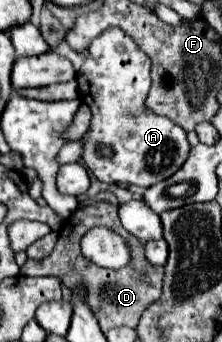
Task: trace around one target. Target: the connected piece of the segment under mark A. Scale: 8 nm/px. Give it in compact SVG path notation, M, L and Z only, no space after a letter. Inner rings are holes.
M110 28L94 38L84 64L76 74L76 82L80 100L92 108L90 130L80 138L84 146L82 160L100 182L148 188L182 168L190 152L186 132L178 124L170 122L170 118L156 116L144 108L152 82L150 58L124 30ZM98 144L112 146L114 156L98 158Z

